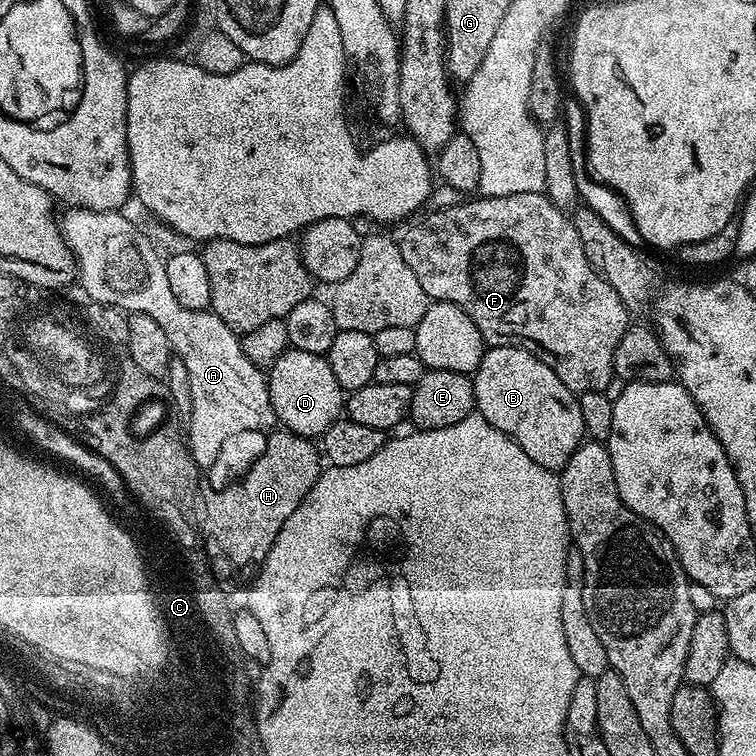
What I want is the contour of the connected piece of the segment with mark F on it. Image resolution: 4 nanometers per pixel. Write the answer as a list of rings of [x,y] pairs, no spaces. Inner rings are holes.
[[[527,192],[526,194],[506,194],[505,196],[485,195],[483,197],[484,200],[472,199],[476,198],[465,199],[463,202],[454,206],[450,206],[449,208],[429,211],[429,216],[421,215],[419,217],[419,219],[421,218],[421,220],[418,221],[417,224],[410,225],[409,228],[405,230],[404,237],[399,237],[398,243],[400,245],[400,249],[402,250],[402,258],[406,258],[406,266],[410,266],[410,270],[414,270],[414,275],[417,276],[418,283],[421,284],[422,290],[426,290],[429,301],[453,304],[454,306],[458,306],[466,314],[470,314],[470,318],[474,322],[474,326],[478,326],[478,330],[482,334],[485,345],[491,346],[493,348],[507,348],[513,342],[522,342],[522,346],[526,349],[526,351],[532,352],[542,362],[546,362],[546,366],[550,366],[550,370],[554,370],[554,374],[558,374],[558,378],[562,378],[562,382],[571,392],[577,394],[582,392],[603,392],[605,386],[608,385],[608,383],[610,383],[612,379],[614,379],[614,373],[612,370],[612,367],[614,366],[614,350],[618,346],[618,342],[622,338],[622,334],[625,332],[625,330],[627,330],[629,326],[630,313],[628,311],[628,307],[622,302],[622,298],[618,298],[618,294],[616,293],[616,291],[612,289],[611,286],[609,286],[609,284],[604,281],[604,279],[601,278],[599,272],[596,271],[596,267],[594,267],[594,265],[586,258],[586,254],[582,250],[582,238],[578,238],[578,230],[575,226],[573,226],[569,213],[557,207],[556,203],[554,203],[549,196],[544,195],[543,192]]]

